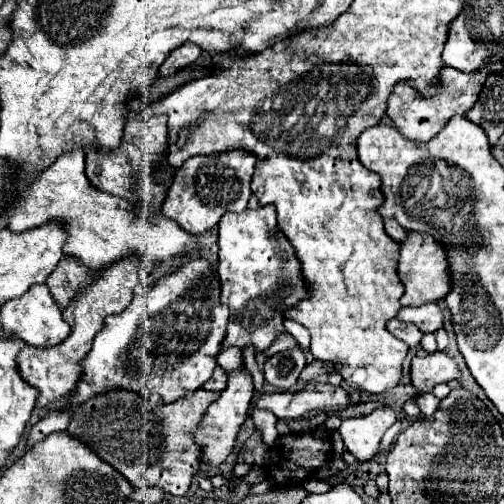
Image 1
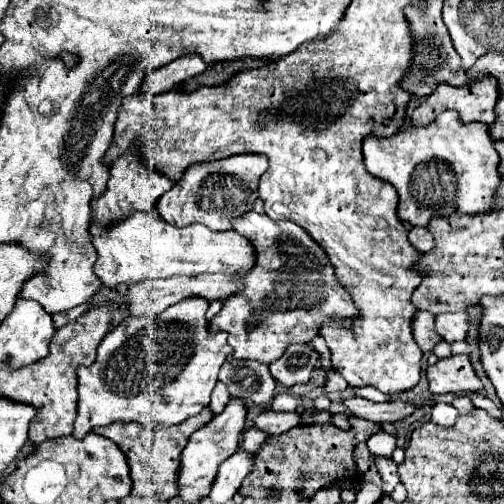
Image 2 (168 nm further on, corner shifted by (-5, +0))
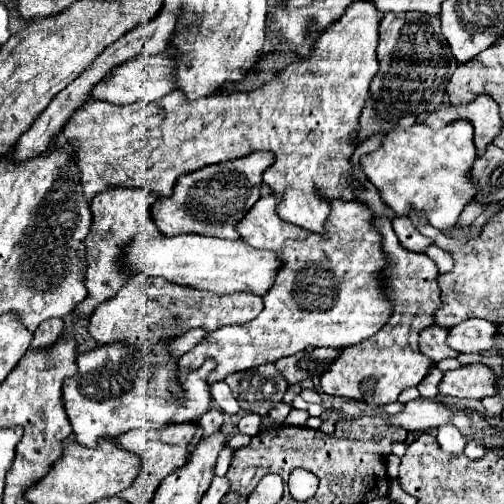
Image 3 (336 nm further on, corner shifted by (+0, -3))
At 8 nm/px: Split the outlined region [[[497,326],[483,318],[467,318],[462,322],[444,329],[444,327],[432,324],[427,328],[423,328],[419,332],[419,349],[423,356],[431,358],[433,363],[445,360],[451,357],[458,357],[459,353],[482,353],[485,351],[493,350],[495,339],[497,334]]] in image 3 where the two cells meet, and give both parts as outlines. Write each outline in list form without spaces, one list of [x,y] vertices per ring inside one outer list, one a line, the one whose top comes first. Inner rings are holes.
[[[467,318],[447,328],[447,346],[458,353],[482,353],[493,350],[497,326],[483,318]]]
[[[432,324],[419,332],[419,349],[423,356],[431,358],[433,363],[451,357],[458,357],[458,351],[447,346],[447,329]]]

